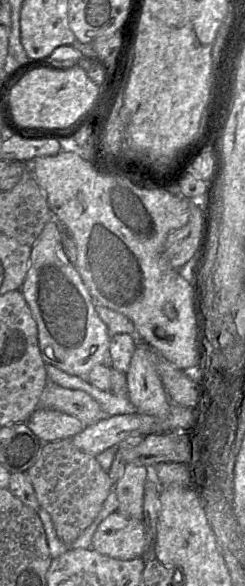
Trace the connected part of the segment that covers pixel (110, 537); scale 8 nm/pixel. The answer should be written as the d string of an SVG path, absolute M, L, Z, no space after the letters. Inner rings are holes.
M119 511L108 515L98 526L91 548L111 558L131 560L151 553L153 539L143 520L125 516Z

